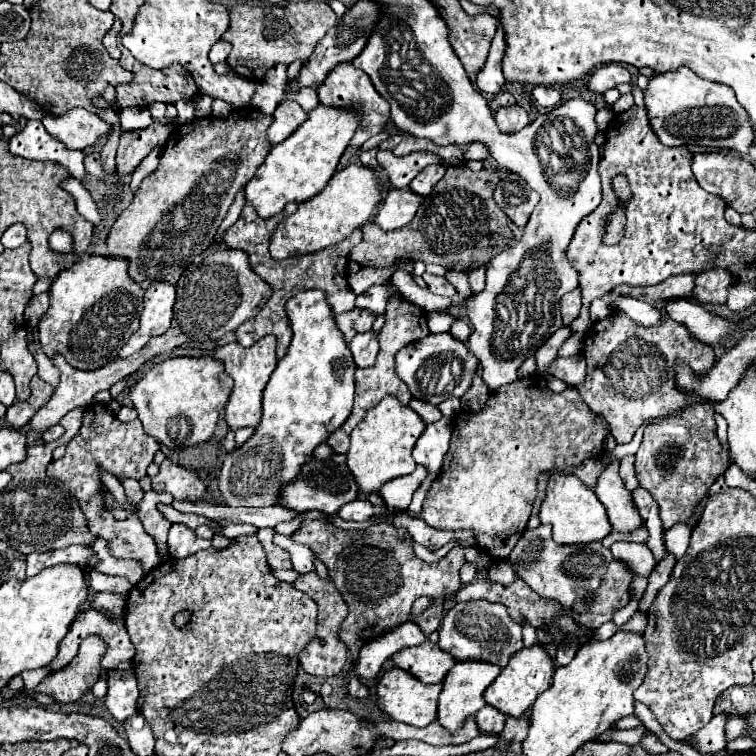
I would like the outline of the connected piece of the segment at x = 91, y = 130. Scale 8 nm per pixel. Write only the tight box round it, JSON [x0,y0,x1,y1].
[43,108,111,150]

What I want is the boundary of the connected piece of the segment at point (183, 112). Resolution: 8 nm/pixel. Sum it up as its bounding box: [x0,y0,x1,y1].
[175,100,195,124]

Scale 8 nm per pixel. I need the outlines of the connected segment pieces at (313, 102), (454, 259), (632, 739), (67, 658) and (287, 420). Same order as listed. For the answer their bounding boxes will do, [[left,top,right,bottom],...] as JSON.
[[284,87,319,114],[349,168,523,272],[597,726,647,746],[21,608,135,692],[219,290,355,506]]

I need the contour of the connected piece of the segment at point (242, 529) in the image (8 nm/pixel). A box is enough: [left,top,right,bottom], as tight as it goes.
[217,523,258,538]

